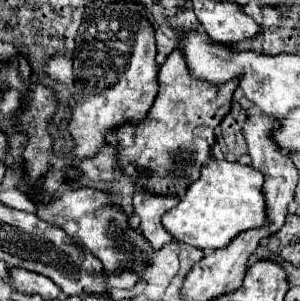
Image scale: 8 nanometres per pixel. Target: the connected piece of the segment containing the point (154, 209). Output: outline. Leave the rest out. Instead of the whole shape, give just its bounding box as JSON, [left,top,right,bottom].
[134,187,178,251]

